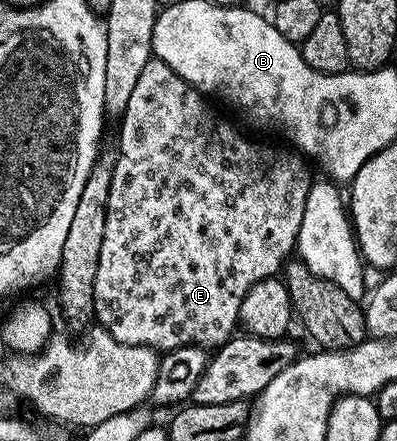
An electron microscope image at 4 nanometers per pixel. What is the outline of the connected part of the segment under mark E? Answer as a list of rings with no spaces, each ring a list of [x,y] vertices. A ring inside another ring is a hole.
[[[151,57],[148,65],[144,65],[140,78],[136,80],[136,89],[132,93],[131,99],[128,101],[128,109],[124,109],[124,113],[120,117],[122,123],[122,132],[118,135],[118,144],[116,150],[118,152],[118,160],[116,161],[116,169],[112,173],[112,189],[108,189],[108,221],[104,225],[104,245],[100,245],[100,265],[96,269],[96,285],[94,286],[94,319],[97,326],[103,327],[108,333],[112,333],[112,337],[116,337],[116,341],[120,341],[124,345],[140,345],[141,347],[151,347],[152,350],[165,353],[183,347],[184,345],[192,345],[205,347],[207,349],[217,349],[235,334],[236,328],[239,326],[238,314],[240,313],[240,305],[244,301],[244,297],[248,293],[248,289],[252,289],[252,285],[256,285],[256,281],[261,279],[269,279],[277,276],[283,270],[284,264],[291,258],[292,252],[298,245],[298,234],[300,233],[300,225],[304,221],[304,205],[308,205],[308,193],[312,176],[306,166],[307,160],[303,158],[297,150],[289,149],[285,151],[282,147],[269,147],[266,143],[253,143],[246,135],[241,135],[232,124],[226,119],[221,119],[212,108],[209,107],[207,96],[203,95],[188,81],[184,81],[184,77],[180,77],[172,69],[168,69],[168,65],[164,65],[164,61]]]

